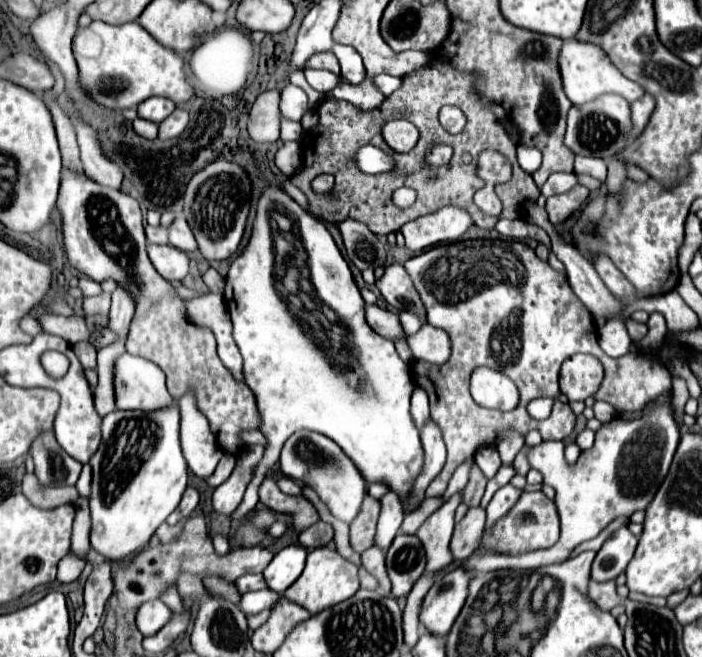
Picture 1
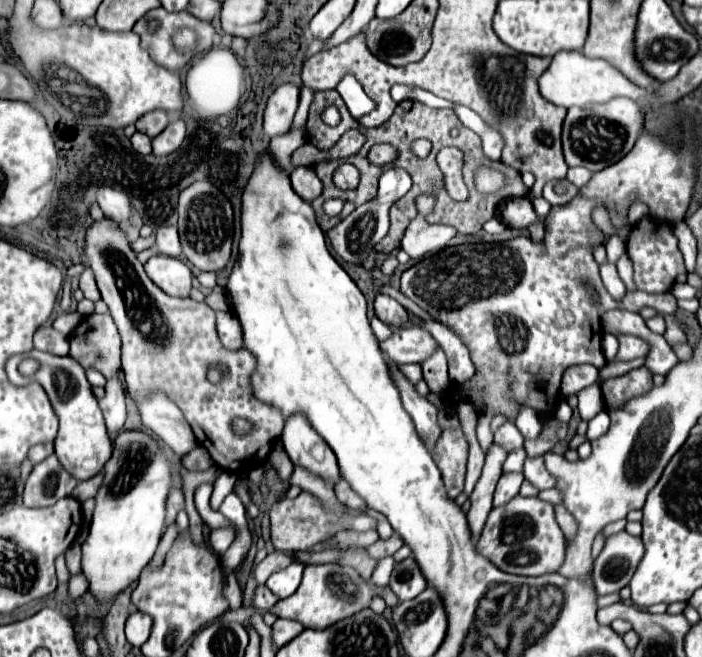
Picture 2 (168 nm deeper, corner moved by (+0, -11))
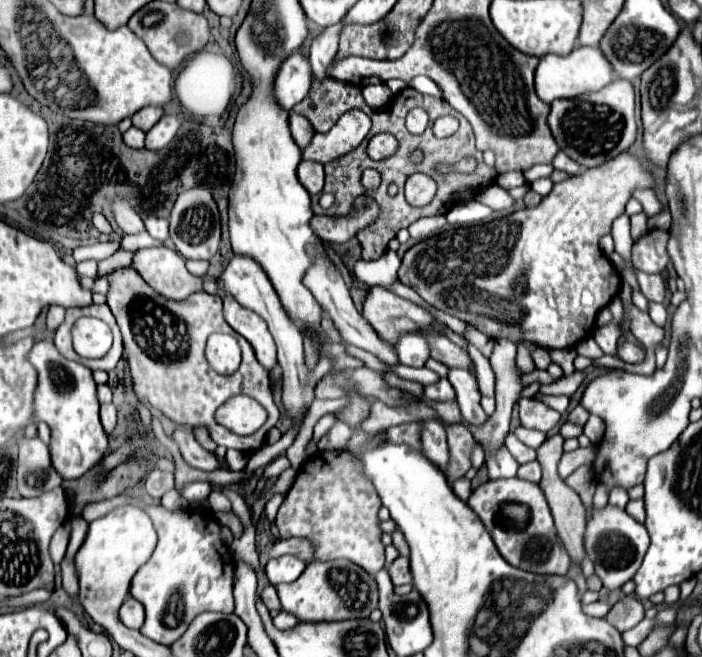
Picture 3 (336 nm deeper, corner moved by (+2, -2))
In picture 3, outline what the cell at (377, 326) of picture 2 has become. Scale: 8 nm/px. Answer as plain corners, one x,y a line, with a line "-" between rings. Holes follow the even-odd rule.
406,333
400,335
396,341
396,351
400,355
400,363
408,367
424,367
428,355
428,343
424,343
424,337
418,333

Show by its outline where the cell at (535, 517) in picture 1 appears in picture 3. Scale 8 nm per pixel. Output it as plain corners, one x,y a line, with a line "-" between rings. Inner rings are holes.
518,477
488,481
474,489
468,499
468,505
482,519
496,549
510,565
532,573
566,575
570,555
556,535
550,507
536,483
522,481

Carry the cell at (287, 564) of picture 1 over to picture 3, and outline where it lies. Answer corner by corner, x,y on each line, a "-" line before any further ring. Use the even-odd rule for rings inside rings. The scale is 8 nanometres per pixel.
284,555
278,559
270,559
266,563
266,575
272,585
292,583
296,577
300,577
304,567
306,567
306,563
302,559
296,559
292,555

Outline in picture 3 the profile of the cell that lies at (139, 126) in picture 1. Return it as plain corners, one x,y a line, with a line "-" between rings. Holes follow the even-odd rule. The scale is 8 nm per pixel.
130,127
124,133
124,143
128,143
128,147
132,147
132,149
142,149
144,147
144,139
146,139
146,133
140,131
138,127

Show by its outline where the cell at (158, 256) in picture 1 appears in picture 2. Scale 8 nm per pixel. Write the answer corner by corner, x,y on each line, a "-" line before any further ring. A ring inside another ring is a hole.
158,254
158,256
152,256
144,264
144,270
146,270
148,278
158,288
162,288
168,296
176,296
176,298
188,298
190,296
192,272
182,260

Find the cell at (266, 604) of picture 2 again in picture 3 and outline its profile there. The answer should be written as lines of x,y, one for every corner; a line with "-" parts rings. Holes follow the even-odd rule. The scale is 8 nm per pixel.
268,585
268,587
264,587
264,591
260,593
260,599
264,601
264,605
266,605
270,611
280,607
280,601
278,601
278,595
276,595
276,589
274,589
274,585

